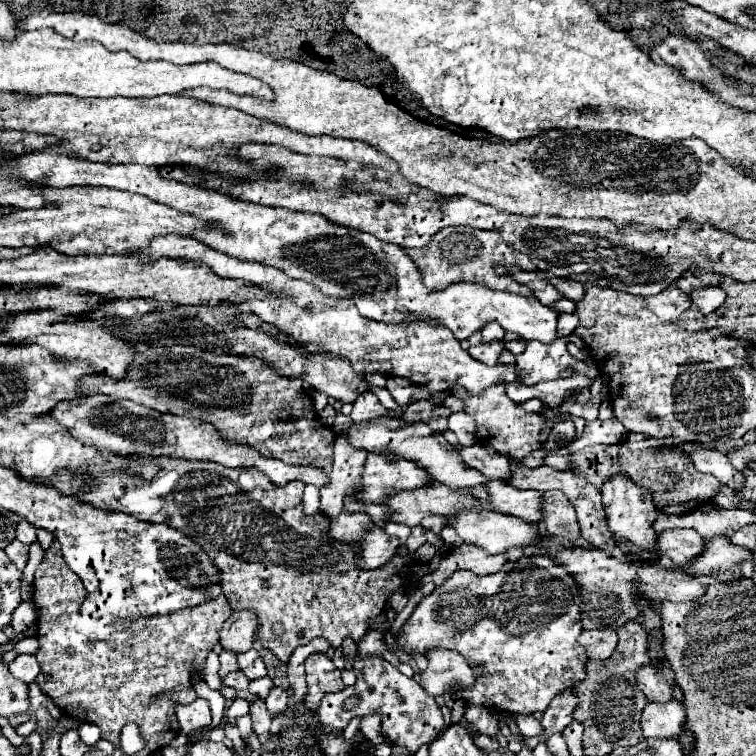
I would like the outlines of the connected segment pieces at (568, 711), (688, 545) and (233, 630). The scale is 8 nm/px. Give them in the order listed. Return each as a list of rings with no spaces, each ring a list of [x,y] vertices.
[[[565,689],[563,693],[559,693],[547,707],[547,711],[543,713],[543,719],[541,719],[541,725],[545,729],[543,735],[539,737],[531,737],[531,739],[525,739],[525,745],[535,749],[535,745],[539,741],[547,741],[547,737],[551,737],[553,733],[559,733],[563,731],[571,721],[573,721],[573,711],[575,711],[575,693],[571,689]]]
[[[665,529],[663,533],[657,533],[657,549],[659,555],[665,559],[671,559],[671,563],[681,565],[683,561],[689,561],[699,547],[699,533],[695,529]]]
[[[237,611],[229,621],[225,621],[219,643],[223,645],[223,649],[243,653],[245,649],[253,647],[255,627],[257,615],[253,611]]]

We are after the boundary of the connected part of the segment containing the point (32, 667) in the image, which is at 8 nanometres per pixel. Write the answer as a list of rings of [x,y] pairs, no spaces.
[[[17,655],[7,667],[9,667],[9,673],[11,673],[15,679],[27,681],[27,683],[35,681],[37,673],[41,671],[41,669],[39,669],[39,663],[37,663],[37,659],[35,659],[33,655]]]

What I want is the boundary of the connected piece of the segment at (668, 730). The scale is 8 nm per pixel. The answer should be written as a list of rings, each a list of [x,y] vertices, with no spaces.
[[[677,697],[667,703],[647,703],[641,715],[645,737],[677,737],[685,725],[685,709]]]

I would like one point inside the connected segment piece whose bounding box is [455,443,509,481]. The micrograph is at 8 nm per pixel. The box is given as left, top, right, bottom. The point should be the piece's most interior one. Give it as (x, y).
(493, 465)

